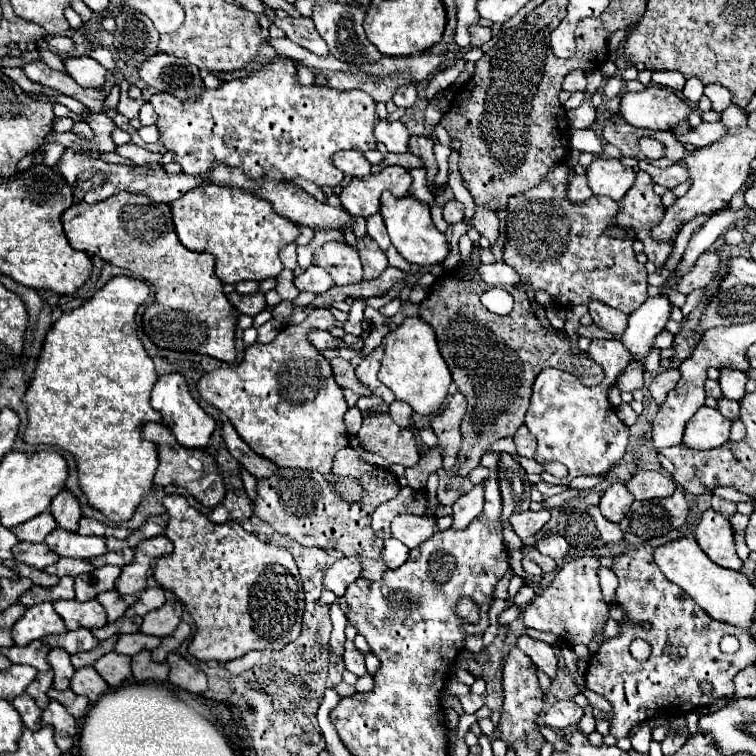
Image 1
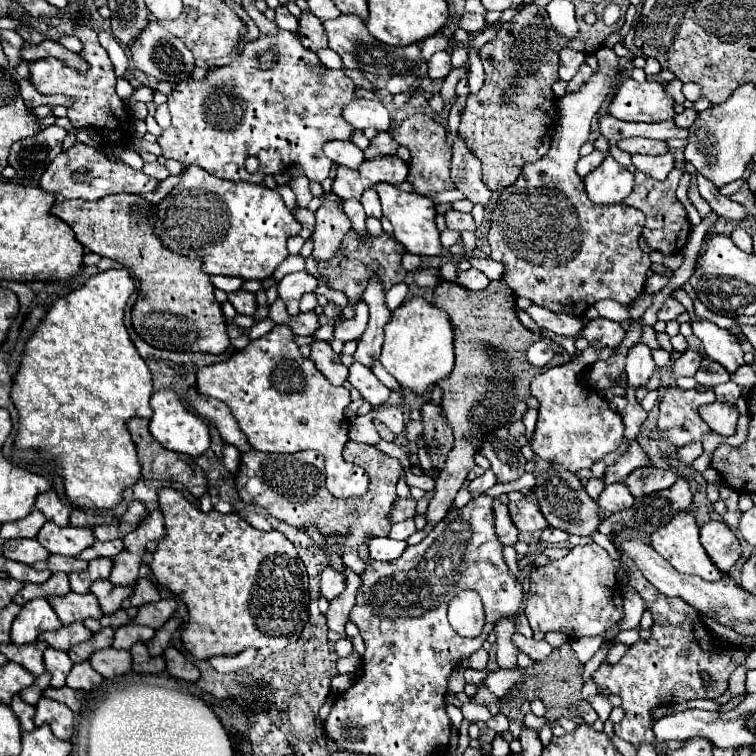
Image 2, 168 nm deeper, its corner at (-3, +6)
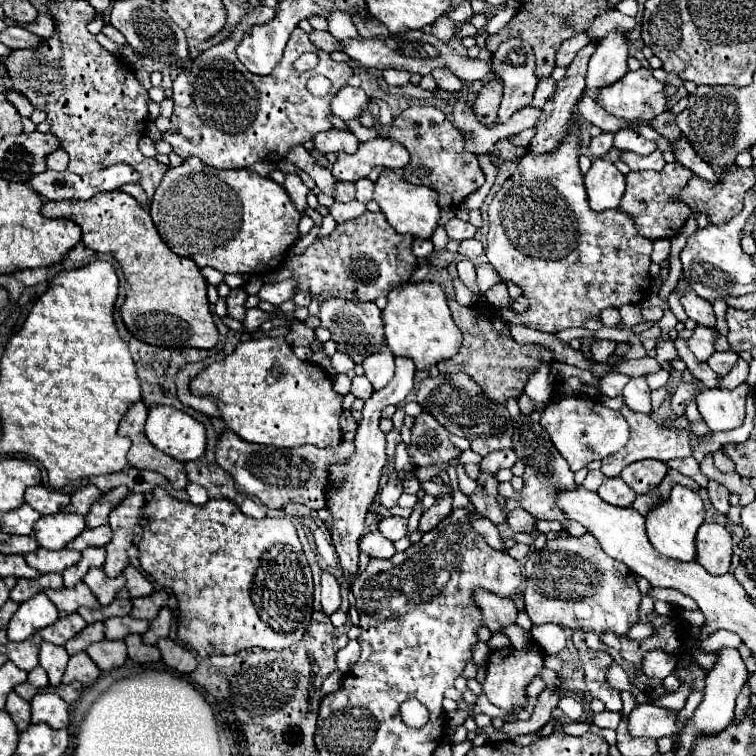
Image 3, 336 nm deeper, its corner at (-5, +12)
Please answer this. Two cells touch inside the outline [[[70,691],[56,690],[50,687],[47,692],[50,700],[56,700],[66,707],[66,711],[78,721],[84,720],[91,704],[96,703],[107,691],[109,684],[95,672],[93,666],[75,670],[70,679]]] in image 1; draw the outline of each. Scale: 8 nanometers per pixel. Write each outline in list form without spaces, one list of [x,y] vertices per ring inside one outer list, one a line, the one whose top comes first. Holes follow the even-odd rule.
[[[93,666],[75,670],[70,679],[69,689],[73,694],[89,698],[90,705],[96,703],[101,696],[110,690],[109,684],[103,680],[98,672],[95,672]]]
[[[50,687],[47,696],[50,700],[56,700],[59,704],[64,705],[66,711],[78,721],[84,720],[91,706],[89,698],[73,694],[72,691],[60,691],[54,687]]]

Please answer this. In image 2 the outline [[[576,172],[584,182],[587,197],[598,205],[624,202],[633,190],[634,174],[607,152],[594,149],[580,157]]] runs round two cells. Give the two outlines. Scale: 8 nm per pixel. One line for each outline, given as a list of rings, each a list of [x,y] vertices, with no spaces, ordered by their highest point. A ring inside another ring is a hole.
[[[594,149],[592,152],[590,152],[589,155],[580,157],[576,165],[576,172],[579,178],[584,179],[587,177],[589,173],[593,172],[595,168],[601,165],[601,162],[603,162],[604,158],[606,158],[607,155],[607,152],[601,152]]]
[[[607,155],[601,165],[582,181],[591,202],[598,205],[618,204],[631,194],[634,174],[621,166],[613,156]]]

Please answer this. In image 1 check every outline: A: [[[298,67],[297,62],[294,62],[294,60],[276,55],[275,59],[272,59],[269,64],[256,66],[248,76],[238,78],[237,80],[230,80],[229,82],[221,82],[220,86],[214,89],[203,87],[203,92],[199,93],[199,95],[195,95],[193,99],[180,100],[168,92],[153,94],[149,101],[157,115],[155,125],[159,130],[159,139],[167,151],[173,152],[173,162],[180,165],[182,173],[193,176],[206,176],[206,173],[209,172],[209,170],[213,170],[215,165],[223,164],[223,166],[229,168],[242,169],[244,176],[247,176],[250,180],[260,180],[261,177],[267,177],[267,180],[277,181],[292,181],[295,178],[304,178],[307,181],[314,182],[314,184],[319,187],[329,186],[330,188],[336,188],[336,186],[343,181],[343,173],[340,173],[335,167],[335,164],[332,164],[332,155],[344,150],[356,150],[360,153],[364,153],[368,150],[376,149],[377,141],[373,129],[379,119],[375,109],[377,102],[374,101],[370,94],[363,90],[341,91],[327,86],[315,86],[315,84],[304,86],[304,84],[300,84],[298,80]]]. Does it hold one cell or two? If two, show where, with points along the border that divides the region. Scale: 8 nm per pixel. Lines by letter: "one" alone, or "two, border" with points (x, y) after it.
A: one

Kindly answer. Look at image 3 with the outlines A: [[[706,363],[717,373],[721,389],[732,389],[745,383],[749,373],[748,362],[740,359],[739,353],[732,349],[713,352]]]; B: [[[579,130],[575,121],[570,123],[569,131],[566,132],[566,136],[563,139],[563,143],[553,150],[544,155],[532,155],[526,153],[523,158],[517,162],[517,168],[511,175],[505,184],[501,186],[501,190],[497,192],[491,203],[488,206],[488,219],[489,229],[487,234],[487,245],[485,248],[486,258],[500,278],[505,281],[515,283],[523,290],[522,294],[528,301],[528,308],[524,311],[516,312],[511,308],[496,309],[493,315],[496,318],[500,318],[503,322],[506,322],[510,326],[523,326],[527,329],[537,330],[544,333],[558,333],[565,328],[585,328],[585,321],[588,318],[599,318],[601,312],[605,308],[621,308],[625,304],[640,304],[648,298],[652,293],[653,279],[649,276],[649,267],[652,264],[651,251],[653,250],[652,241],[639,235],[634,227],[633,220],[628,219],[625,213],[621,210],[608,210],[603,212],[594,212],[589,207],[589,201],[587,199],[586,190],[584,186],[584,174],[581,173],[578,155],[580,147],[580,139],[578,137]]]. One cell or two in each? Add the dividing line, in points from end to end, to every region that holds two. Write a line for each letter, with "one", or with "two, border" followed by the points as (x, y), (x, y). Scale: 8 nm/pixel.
A: two, border (740, 359), (723, 376), (718, 377)
B: one

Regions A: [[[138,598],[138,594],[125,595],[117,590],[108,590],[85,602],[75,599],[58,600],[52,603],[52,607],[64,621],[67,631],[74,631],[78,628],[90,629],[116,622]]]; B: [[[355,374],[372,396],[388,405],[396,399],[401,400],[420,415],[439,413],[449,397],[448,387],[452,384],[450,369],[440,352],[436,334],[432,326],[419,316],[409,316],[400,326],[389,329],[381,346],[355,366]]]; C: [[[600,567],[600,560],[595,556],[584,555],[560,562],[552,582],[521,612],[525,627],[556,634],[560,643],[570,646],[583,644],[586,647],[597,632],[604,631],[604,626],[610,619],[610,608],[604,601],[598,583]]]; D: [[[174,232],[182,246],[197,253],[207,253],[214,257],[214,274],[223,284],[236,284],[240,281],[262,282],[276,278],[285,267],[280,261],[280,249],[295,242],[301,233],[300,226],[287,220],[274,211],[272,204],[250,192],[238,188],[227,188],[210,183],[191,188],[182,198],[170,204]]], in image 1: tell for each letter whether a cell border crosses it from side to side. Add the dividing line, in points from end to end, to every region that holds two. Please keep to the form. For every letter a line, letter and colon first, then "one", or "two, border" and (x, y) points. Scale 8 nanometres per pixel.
A: two, border (94, 599), (103, 608), (108, 622)
B: two, border (381, 345), (382, 355), (376, 377), (396, 398)
C: one
D: one

